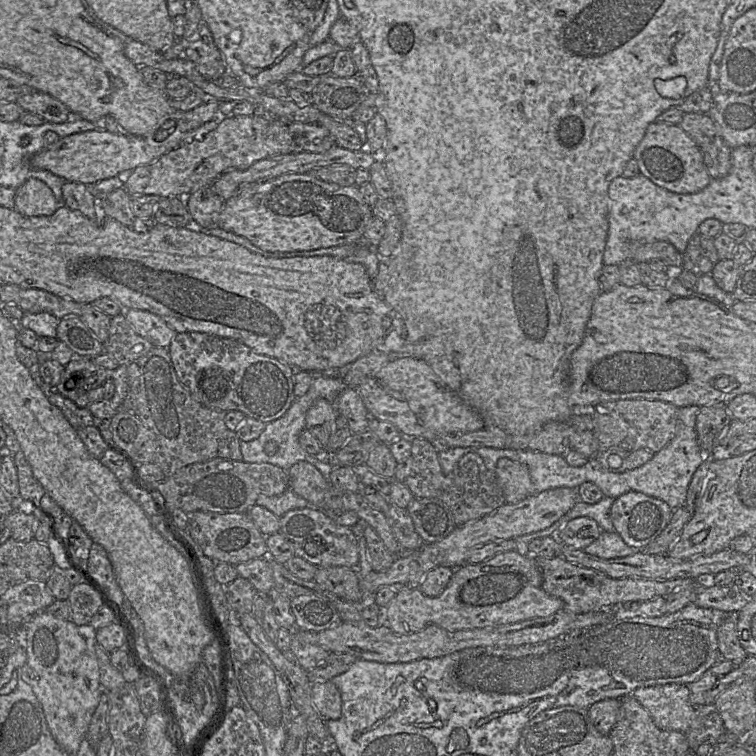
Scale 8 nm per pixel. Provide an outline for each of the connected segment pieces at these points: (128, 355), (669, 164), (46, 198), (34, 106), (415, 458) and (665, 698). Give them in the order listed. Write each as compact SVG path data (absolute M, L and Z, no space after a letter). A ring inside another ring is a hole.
M124 314L111 317L109 338L103 345L104 352L117 361L119 366L129 365L155 347L133 330Z
M655 121L646 130L634 151L640 174L654 184L679 194L697 193L711 181L704 164L703 154L696 142L680 127Z
M28 179L16 189L15 209L24 216L50 216L58 207L52 190L39 179Z
M34 91L19 97L16 103L24 110L41 116L49 123L65 123L73 115L60 100L43 92Z
M422 438L411 439L411 454L395 469L395 480L406 485L414 498L436 498L450 509L455 526L491 514L505 504L503 493L494 474L489 473L476 454L464 455L453 470L444 475L439 464L439 451L432 443Z
M687 685L641 687L634 690L631 696L647 710L660 729L684 734L689 730L696 707L690 701Z

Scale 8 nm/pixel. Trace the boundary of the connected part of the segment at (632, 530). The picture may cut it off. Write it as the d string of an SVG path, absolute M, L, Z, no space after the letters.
M628 492L614 500L610 519L616 533L639 551L668 525L673 514L664 501L641 492Z

